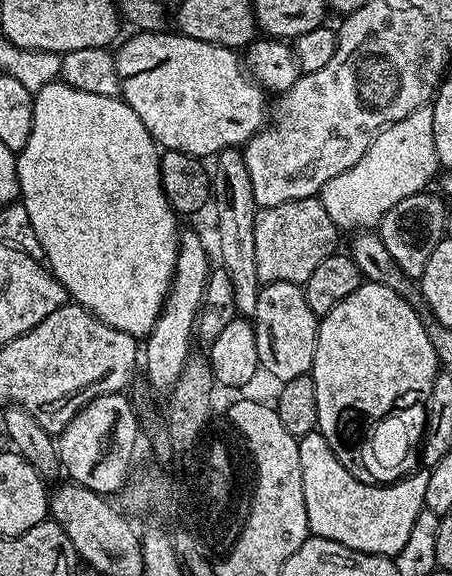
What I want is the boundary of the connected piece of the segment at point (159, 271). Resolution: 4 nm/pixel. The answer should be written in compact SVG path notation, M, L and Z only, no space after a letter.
M57 79L36 91L32 102L34 103L34 127L30 131L30 139L26 139L26 147L22 147L22 151L16 158L16 174L20 184L19 200L30 217L30 223L33 224L39 242L42 243L43 260L52 276L58 279L58 283L62 283L62 287L75 304L88 309L102 323L118 331L126 331L137 339L147 338L154 323L160 318L164 302L168 299L168 288L172 276L176 273L176 260L180 250L181 230L176 229L178 214L164 194L160 178L161 150L146 131L142 119L138 119L138 115L134 115L132 108L120 97L90 95L90 91L78 91L67 85L65 81Z

